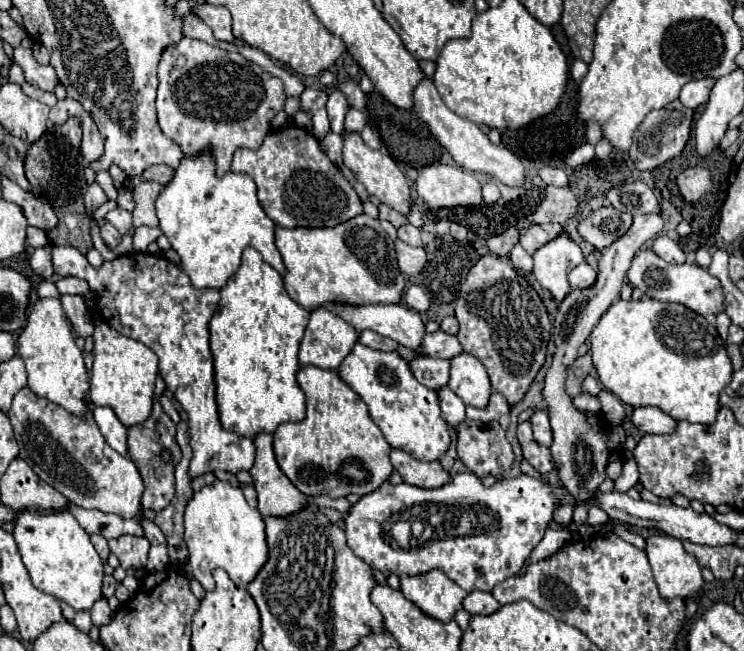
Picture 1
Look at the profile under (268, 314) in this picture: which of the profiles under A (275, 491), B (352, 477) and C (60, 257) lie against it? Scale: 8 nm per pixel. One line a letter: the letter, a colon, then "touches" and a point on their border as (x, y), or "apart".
A: touches (262, 431)
B: touches (304, 403)
C: touches (213, 376)

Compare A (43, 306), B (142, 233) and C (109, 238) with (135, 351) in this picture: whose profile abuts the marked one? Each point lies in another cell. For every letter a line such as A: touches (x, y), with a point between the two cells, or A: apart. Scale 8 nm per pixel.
A: touches (88, 390)
B: apart
C: apart

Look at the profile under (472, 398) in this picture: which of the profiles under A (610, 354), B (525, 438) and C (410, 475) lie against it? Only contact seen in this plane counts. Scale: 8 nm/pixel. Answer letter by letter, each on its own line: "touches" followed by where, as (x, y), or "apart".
A: apart
B: apart
C: apart

